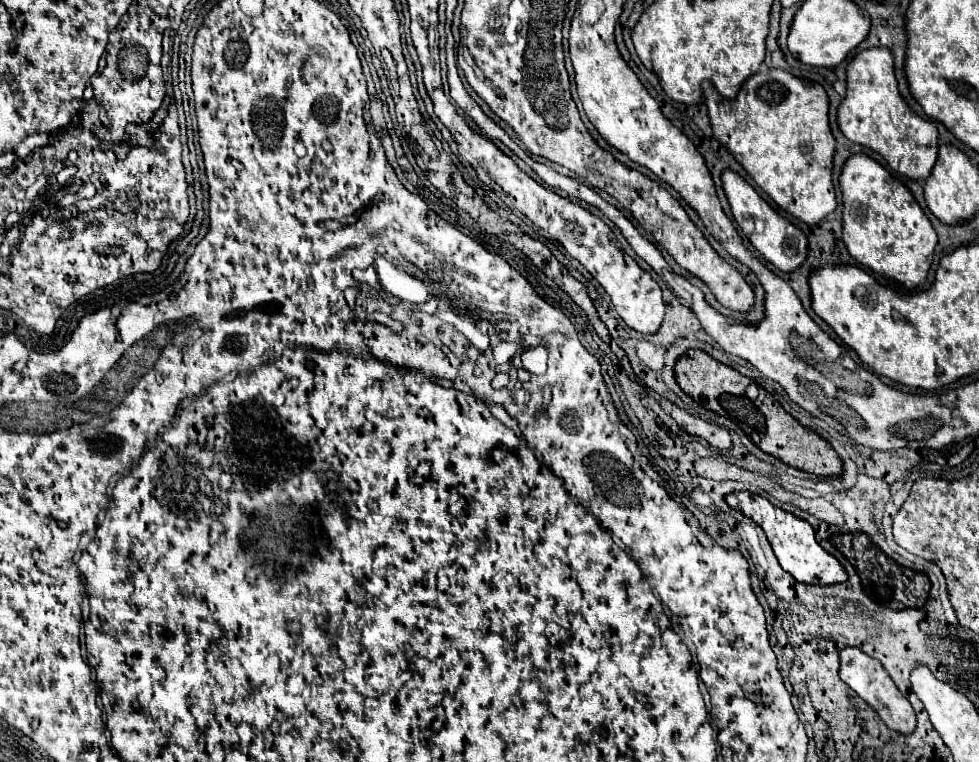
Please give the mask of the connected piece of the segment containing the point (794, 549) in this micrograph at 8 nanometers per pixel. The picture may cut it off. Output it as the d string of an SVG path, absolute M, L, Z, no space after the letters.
M735 491L735 493L729 493L725 497L727 505L741 511L743 515L747 515L749 519L753 519L767 535L777 559L779 559L779 565L791 573L797 581L801 583L813 583L813 585L833 585L833 583L843 583L847 579L847 573L845 569L841 567L841 563L829 555L817 541L815 541L815 533L813 533L813 527L795 517L793 513L789 511L783 511L775 505L771 505L765 497L759 497L759 495L753 495L749 491Z

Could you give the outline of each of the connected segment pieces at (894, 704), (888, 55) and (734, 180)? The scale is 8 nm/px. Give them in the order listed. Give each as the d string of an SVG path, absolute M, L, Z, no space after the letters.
M845 647L841 653L839 653L839 657L841 657L841 667L839 667L839 677L867 703L867 705L871 705L875 711L877 711L877 715L881 717L881 721L889 727L889 729L893 729L893 731L897 731L897 733L903 733L903 735L907 735L907 733L911 733L913 729L915 729L915 711L913 711L913 707L911 707L911 703L907 701L907 697L903 697L903 693L895 687L895 683L891 681L891 677L887 675L887 671L885 671L885 667L877 661L877 659L871 659L869 655L865 655L861 649L857 649L857 647Z
M875 47L861 51L847 65L847 95L839 105L837 123L841 133L885 157L889 167L909 179L927 179L935 159L939 133L931 121L921 119L903 101L895 79L895 57L891 49Z
M723 169L721 183L723 183L723 191L729 199L733 217L739 223L745 237L751 241L751 245L769 263L773 263L781 271L793 271L795 267L799 267L807 257L807 237L805 237L805 233L799 227L795 227L793 223L789 223L785 217L781 217L739 173L735 173L731 169Z

